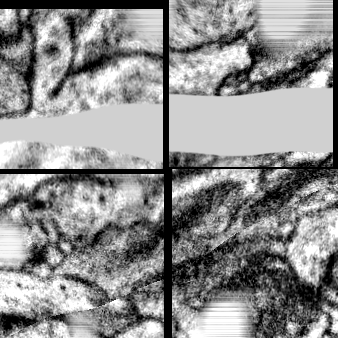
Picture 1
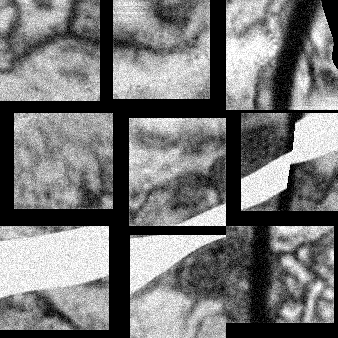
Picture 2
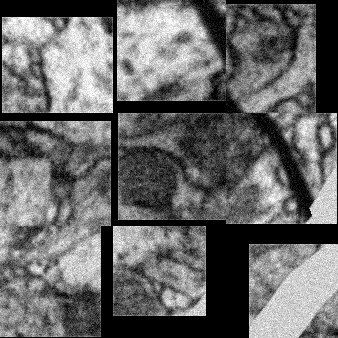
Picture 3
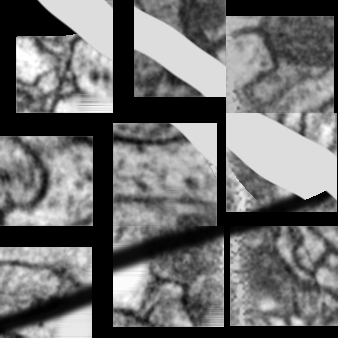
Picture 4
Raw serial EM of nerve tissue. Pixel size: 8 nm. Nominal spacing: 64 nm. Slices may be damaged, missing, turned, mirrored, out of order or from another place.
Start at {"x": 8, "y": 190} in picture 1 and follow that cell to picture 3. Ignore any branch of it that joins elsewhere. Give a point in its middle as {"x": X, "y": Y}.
{"x": 99, "y": 92}

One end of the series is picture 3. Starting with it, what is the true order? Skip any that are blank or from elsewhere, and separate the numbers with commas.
3, 4, 2, 1

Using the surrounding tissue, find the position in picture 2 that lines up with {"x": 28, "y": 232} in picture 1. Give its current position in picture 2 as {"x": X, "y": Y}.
{"x": 77, "y": 156}

